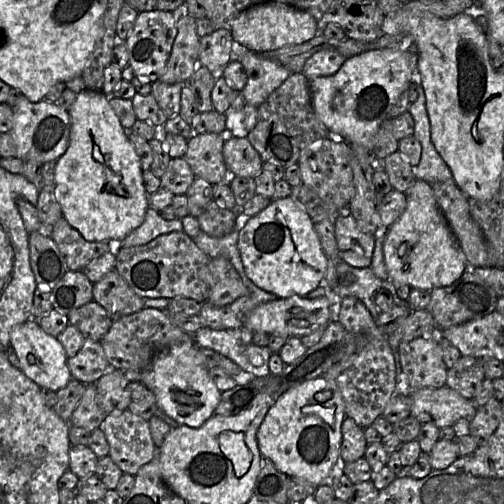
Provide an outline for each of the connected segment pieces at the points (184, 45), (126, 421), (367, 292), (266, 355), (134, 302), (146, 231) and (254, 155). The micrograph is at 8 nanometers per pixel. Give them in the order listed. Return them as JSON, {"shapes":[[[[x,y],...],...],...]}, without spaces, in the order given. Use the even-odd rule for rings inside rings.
{"shapes":[[[[184,3],[172,13],[176,21],[177,36],[169,60],[157,81],[183,84],[198,66],[200,38],[196,33],[196,19],[187,14]]],[[[128,409],[108,414],[100,428],[109,444],[108,456],[123,473],[135,476],[155,456],[149,421]]],[[[340,261],[335,265],[337,272],[337,281],[333,292],[341,299],[347,296],[354,296],[361,300],[366,308],[369,310],[373,318],[377,318],[381,313],[379,308],[375,304],[375,293],[381,288],[388,290],[393,299],[394,304],[403,306],[408,305],[407,301],[402,300],[396,293],[396,287],[391,280],[382,280],[378,278],[372,271],[372,268],[357,268],[350,266],[344,261]],[[346,273],[352,273],[355,277],[355,281],[349,286],[343,286],[340,284],[340,276]]],[[[203,327],[194,334],[194,342],[199,347],[214,350],[227,357],[255,377],[270,375],[271,351],[267,346],[244,344],[241,341],[239,329],[214,330]]],[[[111,270],[93,284],[93,300],[100,304],[113,320],[144,308],[144,298],[137,295],[121,275]]],[[[149,207],[143,223],[122,239],[119,242],[119,247],[141,246],[160,235],[182,231],[181,219],[165,220],[157,210]]],[[[247,137],[226,140],[223,145],[223,157],[230,181],[235,176],[254,179],[262,173],[264,162]]]]}

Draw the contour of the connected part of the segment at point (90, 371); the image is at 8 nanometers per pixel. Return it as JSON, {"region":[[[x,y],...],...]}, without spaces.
{"region":[[[86,338],[78,353],[67,359],[72,379],[83,384],[95,384],[111,366],[99,341]]]}

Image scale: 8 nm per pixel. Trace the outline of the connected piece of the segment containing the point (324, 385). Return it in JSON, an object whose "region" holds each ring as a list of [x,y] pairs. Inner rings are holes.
{"region":[[[324,377],[308,380],[285,391],[269,408],[256,434],[259,450],[291,478],[301,478],[315,486],[329,483],[340,463],[341,427],[345,417],[345,404],[337,385]]]}

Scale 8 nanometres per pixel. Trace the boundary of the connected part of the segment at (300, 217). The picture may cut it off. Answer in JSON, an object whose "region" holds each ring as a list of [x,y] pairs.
{"region":[[[289,196],[272,201],[257,215],[251,217],[239,232],[238,249],[247,277],[259,288],[278,297],[306,296],[316,289],[326,273],[327,256],[314,229],[310,216]]]}

